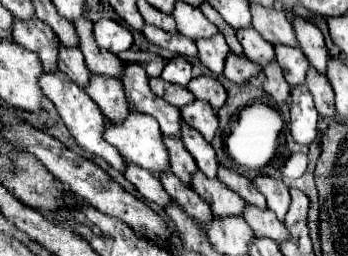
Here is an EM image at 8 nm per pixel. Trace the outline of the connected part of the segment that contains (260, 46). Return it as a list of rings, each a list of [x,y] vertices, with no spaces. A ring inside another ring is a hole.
[[[254,28],[236,30],[236,36],[244,48],[244,54],[258,66],[266,66],[266,62],[274,60],[274,46],[270,46]]]

